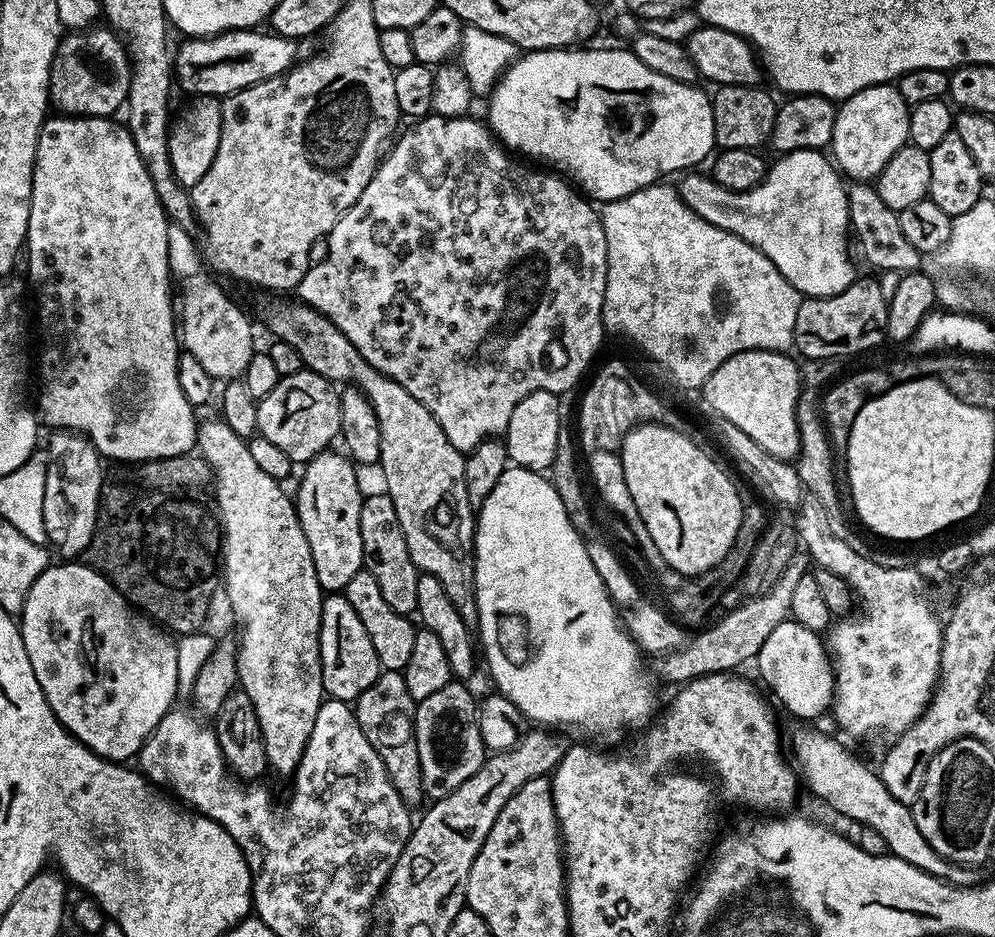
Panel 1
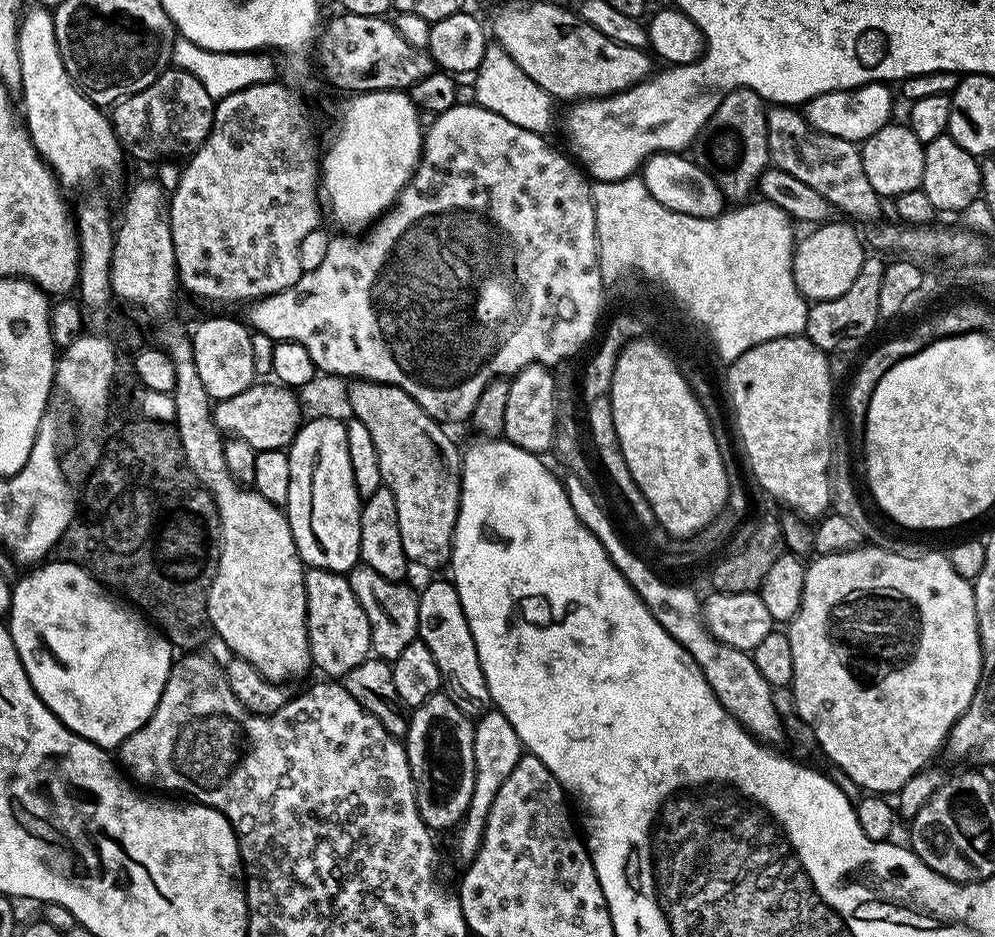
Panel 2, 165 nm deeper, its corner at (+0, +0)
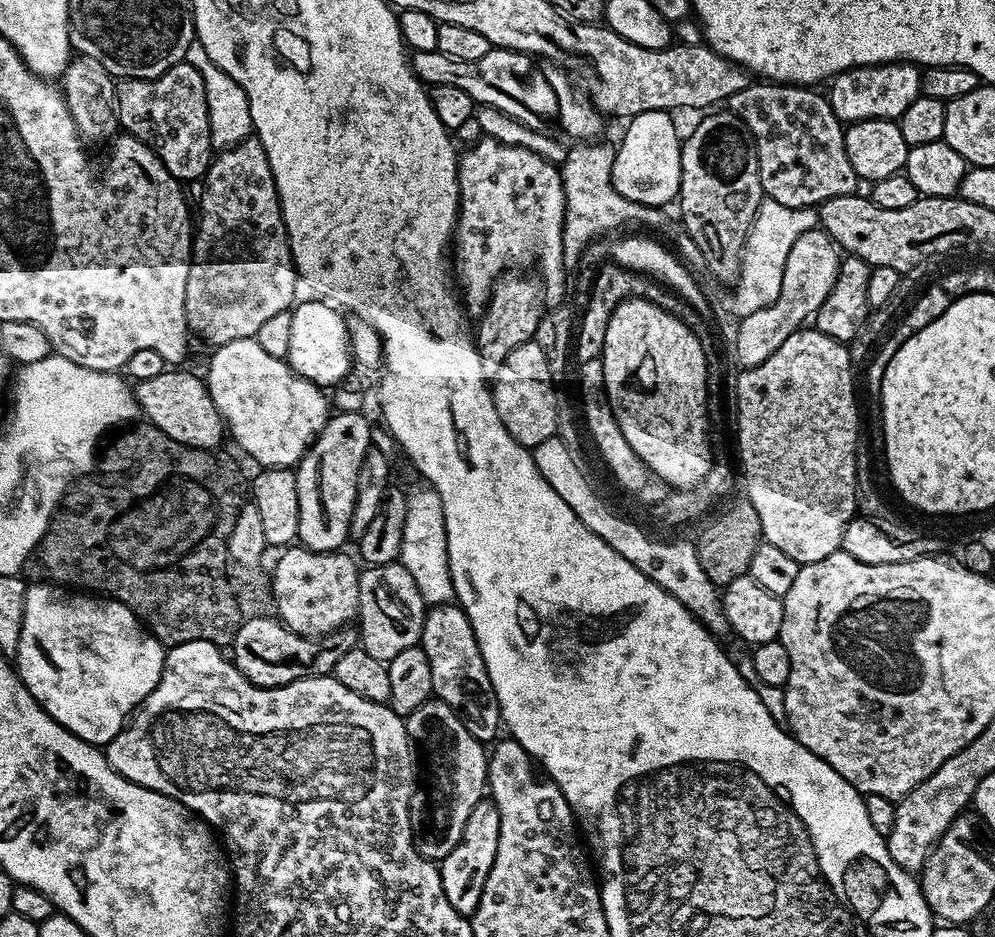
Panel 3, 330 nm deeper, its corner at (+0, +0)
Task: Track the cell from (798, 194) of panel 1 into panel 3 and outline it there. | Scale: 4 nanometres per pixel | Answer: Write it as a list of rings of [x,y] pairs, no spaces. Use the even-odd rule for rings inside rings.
[[[650,110],[627,121],[628,129],[624,132],[620,144],[616,148],[614,158],[614,170],[612,171],[612,184],[622,198],[630,198],[630,202],[644,204],[648,208],[663,209],[677,199],[680,195],[680,183],[682,182],[682,162],[680,161],[680,145],[682,143],[681,133],[676,133],[676,124],[672,121],[671,111]]]

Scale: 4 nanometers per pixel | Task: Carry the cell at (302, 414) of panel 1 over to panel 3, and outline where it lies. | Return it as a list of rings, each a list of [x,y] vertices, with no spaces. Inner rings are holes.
[[[165,370],[135,385],[136,401],[140,403],[143,419],[186,446],[219,449],[219,444],[226,440],[226,425],[218,406],[214,406],[214,398],[210,398],[207,383],[192,372],[180,371],[184,370]]]

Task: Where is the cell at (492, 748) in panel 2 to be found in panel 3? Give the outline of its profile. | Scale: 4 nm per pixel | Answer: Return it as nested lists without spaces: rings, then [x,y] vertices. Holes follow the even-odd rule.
[[[485,798],[470,810],[458,846],[454,846],[454,850],[438,864],[442,890],[446,890],[446,899],[458,914],[471,918],[474,910],[478,910],[478,898],[482,898],[482,886],[486,886],[490,866],[494,866],[494,854],[498,854],[498,806],[491,798]]]

